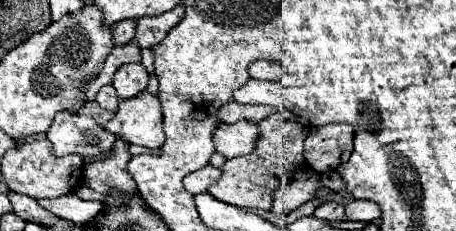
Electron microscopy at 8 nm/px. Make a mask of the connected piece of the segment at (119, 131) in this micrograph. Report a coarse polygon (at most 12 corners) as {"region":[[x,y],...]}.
{"region":[[159,95],[123,99],[105,129],[127,143],[165,143]]}

